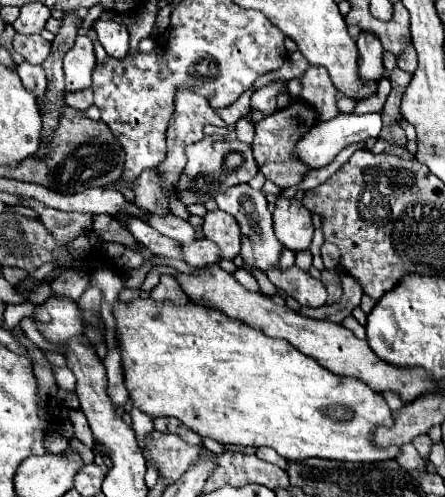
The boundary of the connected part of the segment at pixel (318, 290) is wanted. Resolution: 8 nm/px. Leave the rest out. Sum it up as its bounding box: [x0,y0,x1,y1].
[267,265,327,307]

